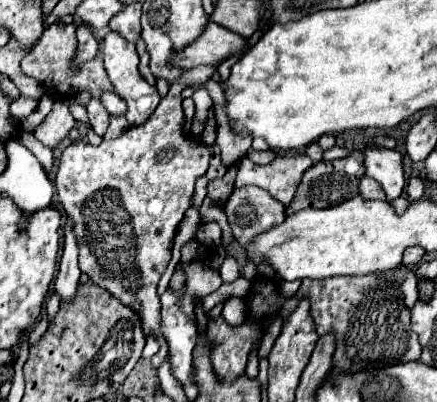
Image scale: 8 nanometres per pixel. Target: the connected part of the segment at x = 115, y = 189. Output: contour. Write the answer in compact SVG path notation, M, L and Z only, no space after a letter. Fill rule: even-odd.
M201 65L201 67L187 69L179 79L171 83L169 93L163 97L163 101L153 111L153 115L145 123L129 127L119 137L103 139L101 145L97 147L87 141L77 141L75 145L69 145L61 155L57 177L55 177L59 203L75 223L81 273L89 275L93 283L97 283L99 287L105 287L111 295L117 295L117 299L121 299L123 303L129 303L129 307L137 307L137 313L141 315L141 321L145 327L145 335L155 333L161 343L159 353L155 353L151 359L153 367L159 367L167 355L167 341L159 327L161 303L157 295L157 283L171 261L173 237L177 233L177 227L185 211L191 207L195 181L207 173L209 155L211 155L207 145L203 145L199 139L183 131L185 115L181 107L183 103L181 91L187 87L205 83L207 79L211 79L215 69L217 65ZM151 201L157 203L157 213L149 211Z

